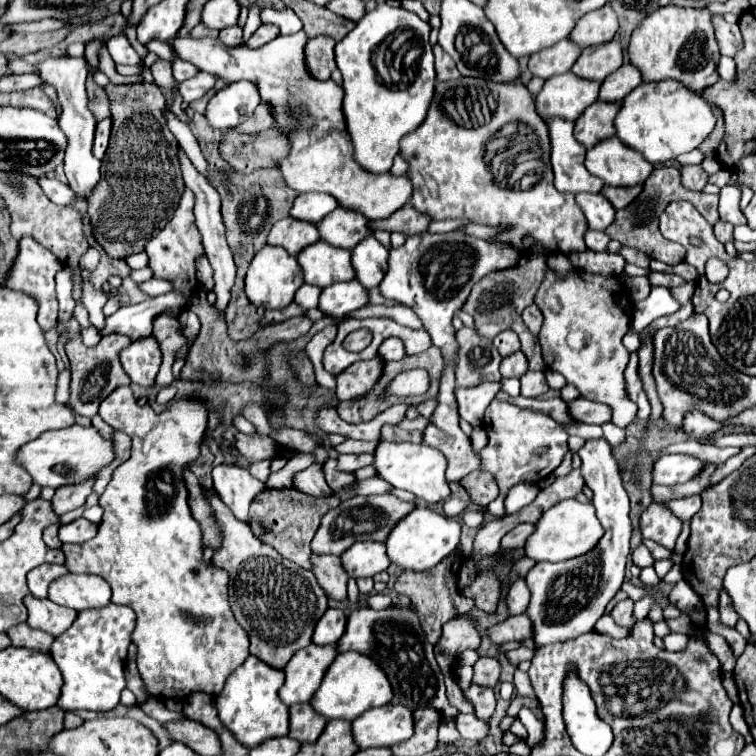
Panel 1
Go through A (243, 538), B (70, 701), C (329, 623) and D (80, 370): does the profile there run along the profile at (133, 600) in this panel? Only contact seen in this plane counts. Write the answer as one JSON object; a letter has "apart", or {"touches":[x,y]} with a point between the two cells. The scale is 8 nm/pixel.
{"A":{"touches":[229,604]},"B":{"touches":[134,615]},"C":"apart","D":{"touches":[108,394]}}

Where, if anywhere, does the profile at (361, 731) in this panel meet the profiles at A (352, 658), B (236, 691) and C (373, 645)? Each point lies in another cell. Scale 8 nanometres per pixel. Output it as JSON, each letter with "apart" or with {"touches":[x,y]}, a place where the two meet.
{"A":{"touches":[372,708]},"B":"apart","C":{"touches":[404,704]}}

